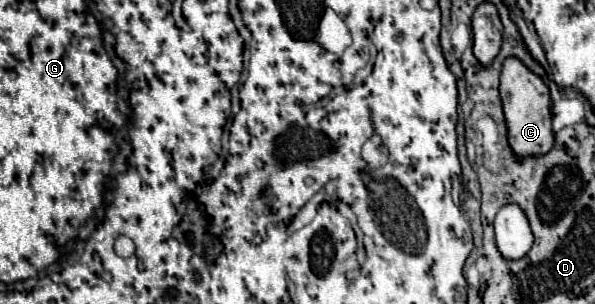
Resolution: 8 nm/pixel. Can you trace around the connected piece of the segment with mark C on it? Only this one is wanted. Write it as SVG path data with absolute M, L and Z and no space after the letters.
M507 57L501 71L501 99L505 121L509 127L509 145L517 157L545 155L553 147L551 131L551 97L549 87L539 75L529 71L519 57Z

